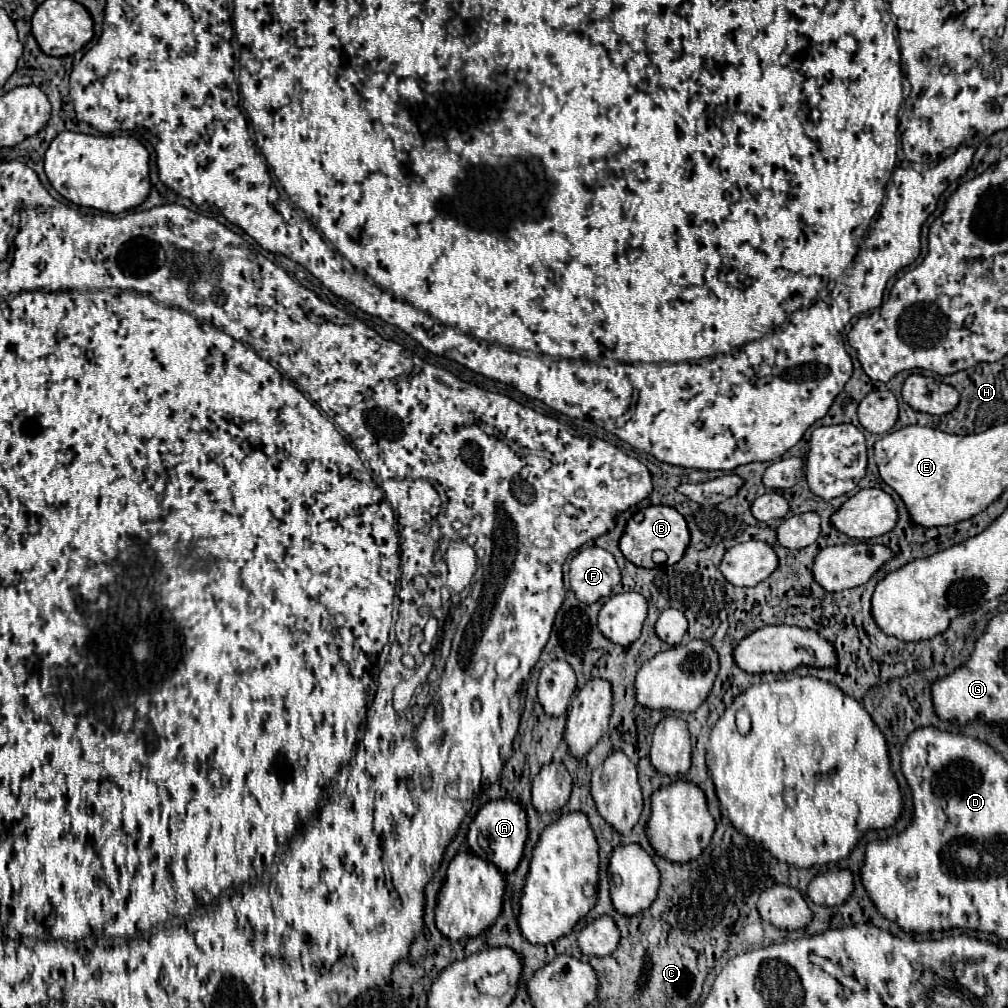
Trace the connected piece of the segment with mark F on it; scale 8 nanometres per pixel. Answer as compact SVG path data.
M589 547L577 553L571 561L569 577L571 589L585 605L609 597L621 581L615 557L601 547Z

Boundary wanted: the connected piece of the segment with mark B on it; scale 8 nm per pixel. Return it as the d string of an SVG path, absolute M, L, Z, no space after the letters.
M651 505L651 507L647 507L647 509L643 509L637 517L631 517L631 519L629 519L629 523L627 523L627 527L625 527L625 533L623 533L623 537L621 537L619 547L621 547L623 555L625 555L631 563L635 563L637 567L653 569L655 563L653 563L651 555L653 555L655 549L663 549L663 551L667 553L667 557L669 557L667 563L669 563L669 565L675 565L675 563L683 557L683 553L685 553L685 549L687 549L687 545L689 545L689 537L691 537L691 535L689 535L689 529L687 529L687 523L685 523L683 515L679 515L673 507Z

